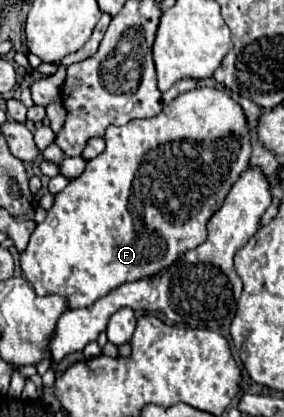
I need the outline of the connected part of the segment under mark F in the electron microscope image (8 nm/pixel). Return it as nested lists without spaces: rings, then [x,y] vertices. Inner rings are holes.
[[[196,87],[194,91],[186,91],[186,93],[178,95],[156,117],[130,119],[122,127],[110,125],[106,129],[104,139],[106,139],[106,149],[98,157],[90,159],[88,165],[86,165],[86,171],[80,177],[72,179],[56,195],[56,201],[54,201],[52,209],[48,211],[46,219],[40,225],[36,225],[36,229],[34,229],[30,241],[28,241],[28,247],[20,253],[22,273],[28,279],[28,283],[32,285],[32,289],[38,295],[42,295],[42,291],[44,291],[48,295],[56,293],[56,295],[66,297],[70,309],[90,307],[100,297],[108,295],[112,289],[116,289],[122,283],[128,283],[128,281],[134,281],[134,279],[146,279],[146,275],[156,275],[158,271],[164,271],[166,267],[170,267],[170,263],[178,261],[180,255],[184,255],[186,251],[190,251],[190,249],[198,247],[200,243],[204,243],[206,241],[208,219],[214,215],[214,211],[218,211],[218,207],[222,207],[222,203],[224,203],[230,187],[238,179],[240,171],[244,171],[248,167],[248,159],[250,159],[250,153],[252,153],[250,135],[248,135],[248,129],[246,129],[246,117],[242,113],[240,105],[226,91],[220,91],[220,89],[214,89],[214,87]]]

